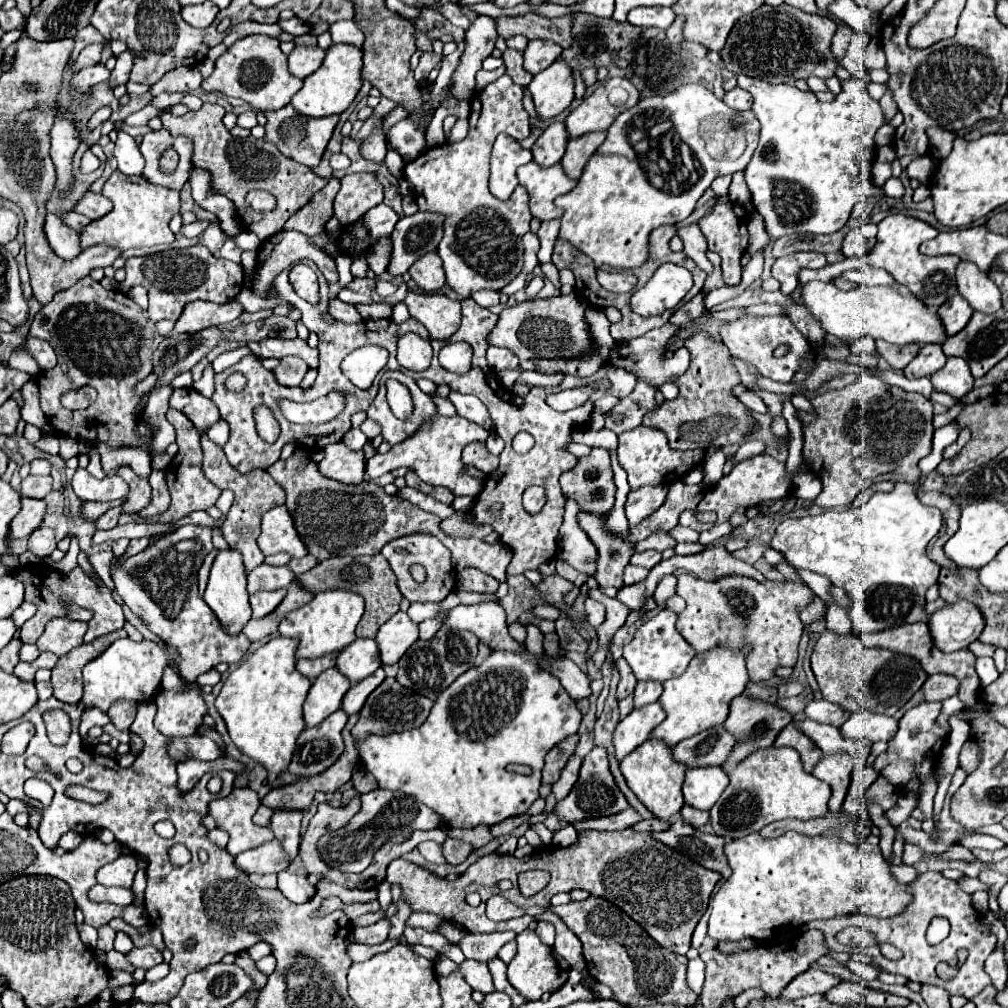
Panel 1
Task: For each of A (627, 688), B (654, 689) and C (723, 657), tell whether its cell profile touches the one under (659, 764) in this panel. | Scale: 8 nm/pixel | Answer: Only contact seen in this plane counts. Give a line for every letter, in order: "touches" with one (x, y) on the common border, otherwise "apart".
A: apart
B: apart
C: touches (660, 741)

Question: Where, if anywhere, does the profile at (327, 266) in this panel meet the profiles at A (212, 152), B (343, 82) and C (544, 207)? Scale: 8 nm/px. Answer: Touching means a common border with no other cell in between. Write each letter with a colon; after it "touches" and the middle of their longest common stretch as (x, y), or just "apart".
A: touches (272, 234)
B: apart
C: apart

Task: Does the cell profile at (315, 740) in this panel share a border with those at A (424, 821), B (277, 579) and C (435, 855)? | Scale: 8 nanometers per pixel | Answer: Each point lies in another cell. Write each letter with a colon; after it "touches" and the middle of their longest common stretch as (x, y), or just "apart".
A: apart
B: apart
C: apart

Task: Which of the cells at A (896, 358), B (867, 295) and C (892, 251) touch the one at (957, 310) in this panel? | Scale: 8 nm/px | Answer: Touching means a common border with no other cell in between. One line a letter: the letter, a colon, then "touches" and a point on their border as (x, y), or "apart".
A: apart
B: touches (940, 324)
C: touches (947, 300)

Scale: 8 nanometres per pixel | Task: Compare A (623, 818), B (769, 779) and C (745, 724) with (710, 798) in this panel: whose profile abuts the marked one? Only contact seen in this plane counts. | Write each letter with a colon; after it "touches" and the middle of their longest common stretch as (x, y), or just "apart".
A: apart
B: touches (723, 792)
C: touches (723, 770)

